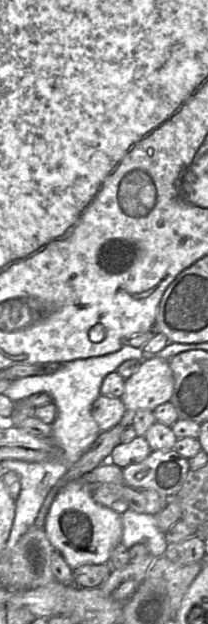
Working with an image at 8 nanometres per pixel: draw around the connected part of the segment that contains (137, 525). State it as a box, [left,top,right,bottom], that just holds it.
[121,509,168,557]

